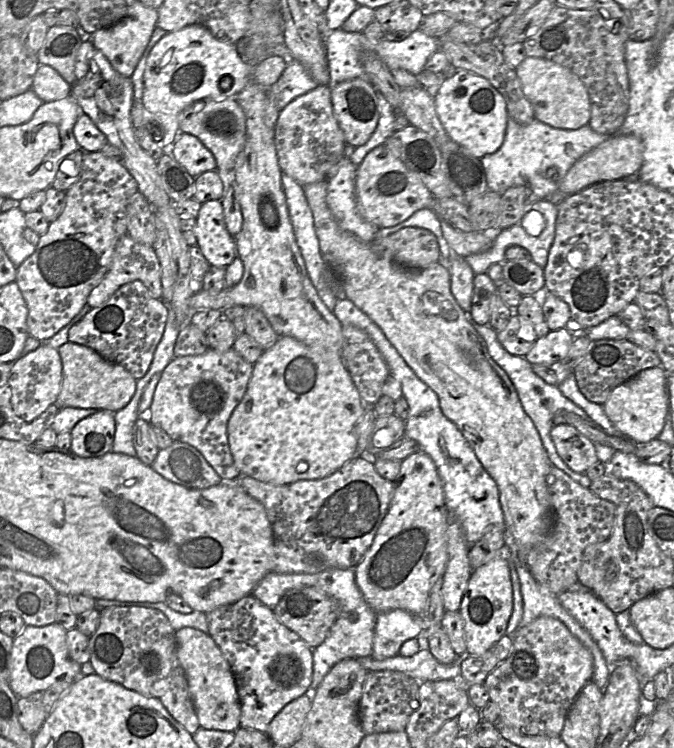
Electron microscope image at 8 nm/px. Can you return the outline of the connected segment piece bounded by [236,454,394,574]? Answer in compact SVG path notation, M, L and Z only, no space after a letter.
M361 455L319 480L280 486L247 476L236 480L266 510L274 537L275 573L316 574L331 568L354 568L362 560L388 511L394 482L377 473L373 463L377 457Z

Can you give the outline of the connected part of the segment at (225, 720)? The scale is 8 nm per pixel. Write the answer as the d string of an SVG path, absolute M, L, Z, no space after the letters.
M190 627L175 632L178 661L185 673L201 728L235 732L240 728L240 702L230 665L208 633Z

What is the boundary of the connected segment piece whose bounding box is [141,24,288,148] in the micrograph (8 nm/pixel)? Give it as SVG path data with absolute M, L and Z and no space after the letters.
M199 24L167 32L151 49L143 76L141 103L154 116L153 123L159 130L155 136L161 137L154 142L160 148L174 144L181 132L179 115L192 102L203 98L232 98L253 82L270 86L281 76L287 60L270 56L259 63L249 64L241 58L236 44L216 38Z

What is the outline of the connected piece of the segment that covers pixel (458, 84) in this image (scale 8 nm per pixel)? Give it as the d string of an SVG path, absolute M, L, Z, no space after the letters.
M454 70L434 92L437 116L448 137L470 155L481 159L496 152L506 133L508 113L503 96L482 76L467 70Z

